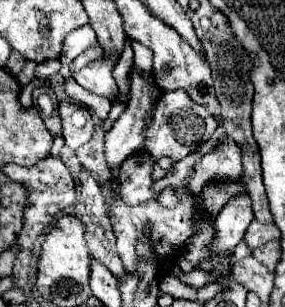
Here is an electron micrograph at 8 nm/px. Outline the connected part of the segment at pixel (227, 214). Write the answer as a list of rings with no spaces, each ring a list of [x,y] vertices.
[[[247,192],[233,196],[215,218],[217,236],[213,240],[213,252],[221,254],[225,250],[233,250],[243,240],[253,218],[251,196]]]

